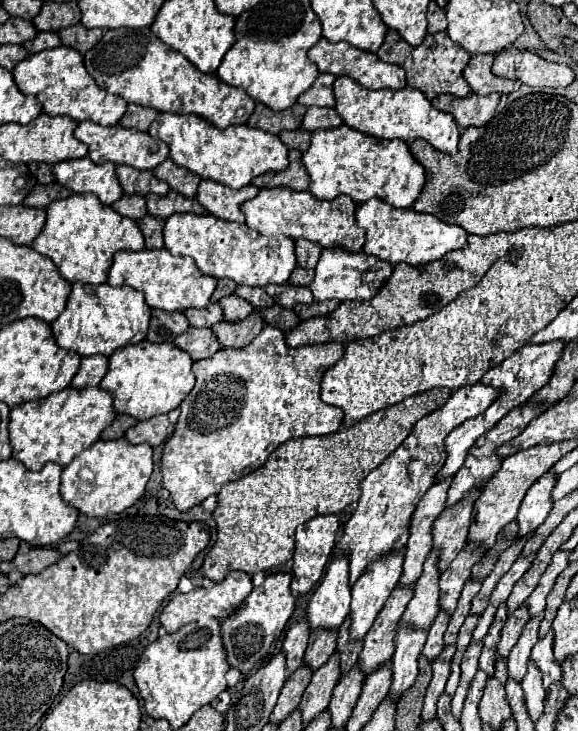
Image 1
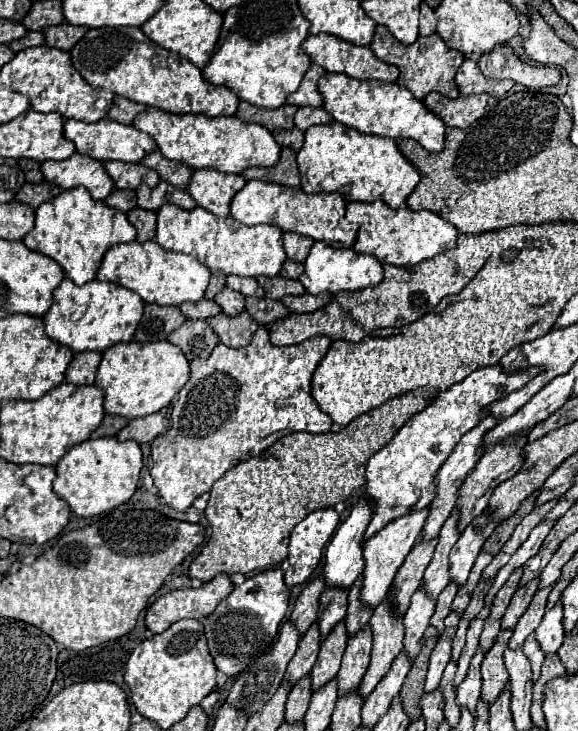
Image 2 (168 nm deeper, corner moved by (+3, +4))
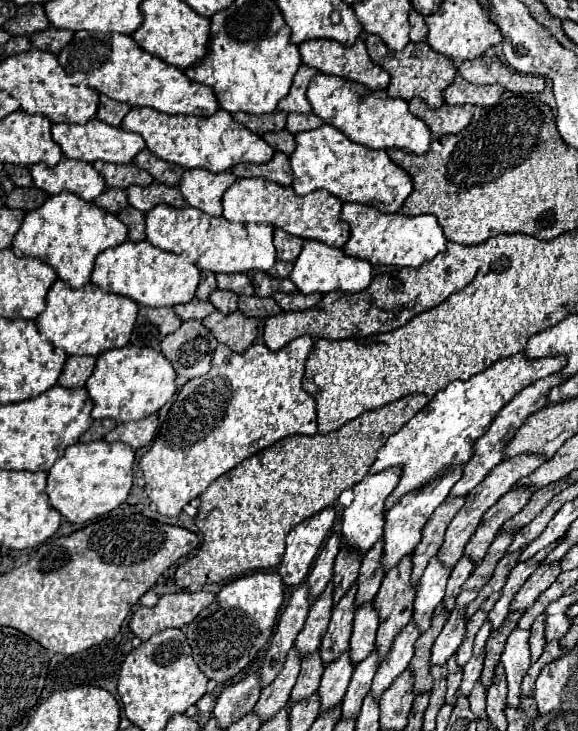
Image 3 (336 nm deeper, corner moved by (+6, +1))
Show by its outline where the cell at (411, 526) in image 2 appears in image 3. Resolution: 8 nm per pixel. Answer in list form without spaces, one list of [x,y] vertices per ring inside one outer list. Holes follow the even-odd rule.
[[[456,467],[456,471],[448,471],[448,475],[444,475],[444,479],[436,479],[436,483],[430,483],[430,487],[420,487],[420,491],[410,491],[408,495],[404,495],[400,499],[400,503],[396,503],[386,513],[386,525],[384,525],[384,559],[382,559],[384,569],[394,567],[404,555],[408,555],[410,551],[414,551],[416,543],[420,543],[420,535],[422,535],[424,523],[428,523],[428,519],[434,513],[434,509],[448,497],[448,493],[454,487],[456,479],[460,479],[460,471],[462,469],[464,467]]]

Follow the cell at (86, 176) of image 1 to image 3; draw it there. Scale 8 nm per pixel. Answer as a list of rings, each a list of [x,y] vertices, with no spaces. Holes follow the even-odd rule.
[[[62,159],[54,167],[36,163],[30,167],[30,173],[34,185],[50,195],[70,191],[80,195],[84,201],[92,201],[106,187],[104,177],[90,163],[80,163],[76,159]]]

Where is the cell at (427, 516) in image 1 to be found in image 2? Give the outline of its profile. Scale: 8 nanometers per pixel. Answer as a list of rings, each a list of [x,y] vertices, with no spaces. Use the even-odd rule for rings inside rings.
[[[489,416],[489,418],[483,418],[471,432],[467,432],[467,434],[459,440],[459,444],[455,446],[455,450],[451,452],[451,456],[449,456],[449,458],[445,460],[445,464],[439,468],[439,472],[437,472],[437,476],[435,476],[435,500],[429,504],[429,514],[427,514],[425,526],[423,526],[423,530],[421,530],[421,540],[423,540],[423,542],[439,536],[439,530],[441,530],[443,522],[447,520],[447,516],[451,514],[451,510],[453,510],[453,506],[455,506],[457,488],[461,486],[463,478],[475,468],[479,456],[483,454],[483,448],[481,448],[483,436],[485,436],[485,432],[491,430],[491,426],[495,426],[495,424],[497,424],[495,418],[491,418],[491,416]]]

